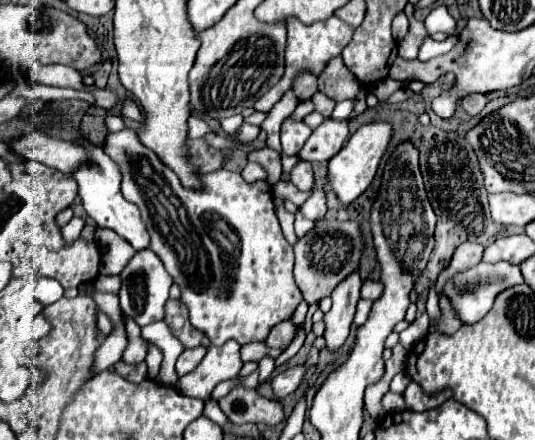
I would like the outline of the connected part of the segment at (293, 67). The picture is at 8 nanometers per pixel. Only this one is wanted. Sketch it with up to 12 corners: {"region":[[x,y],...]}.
{"region":[[335,16],[287,20],[285,76],[255,102],[257,112],[291,88],[301,70],[319,74],[349,44],[353,28]]}

